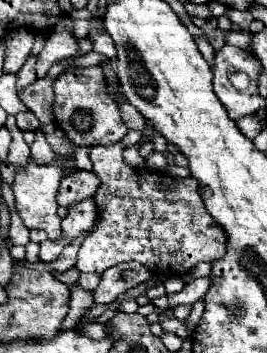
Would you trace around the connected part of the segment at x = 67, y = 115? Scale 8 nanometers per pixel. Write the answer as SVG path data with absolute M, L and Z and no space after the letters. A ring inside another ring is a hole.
M96 65L96 67L72 67L70 71L64 71L62 75L58 75L58 79L54 81L52 89L54 89L52 113L54 113L56 125L78 147L118 143L128 133L128 127L124 125L124 121L120 117L118 105L104 93L104 71L102 71L100 65ZM76 111L90 113L90 117L92 117L92 129L90 129L90 133L78 133L78 131L74 131L74 127L72 127L70 121L72 121L72 115Z

